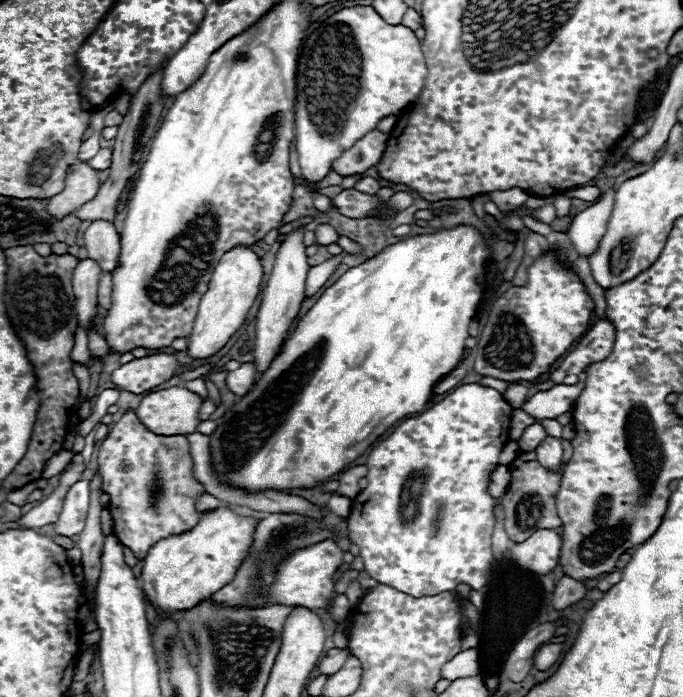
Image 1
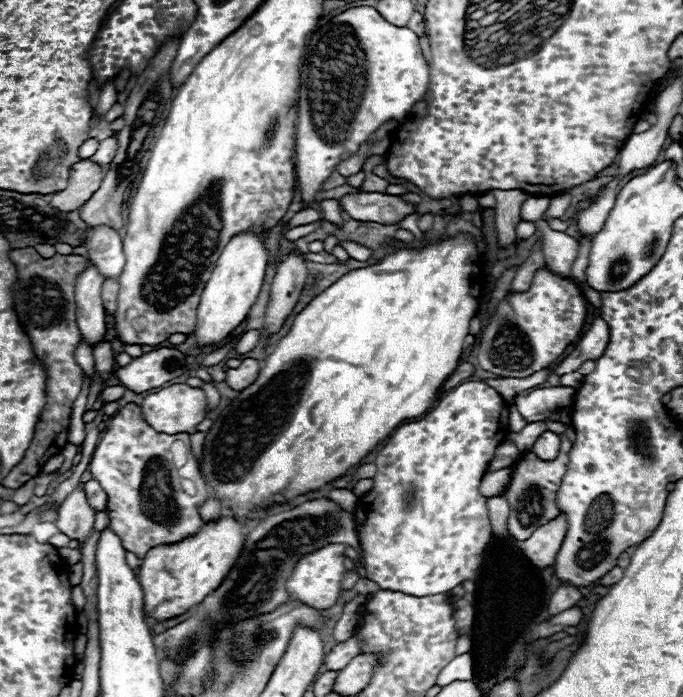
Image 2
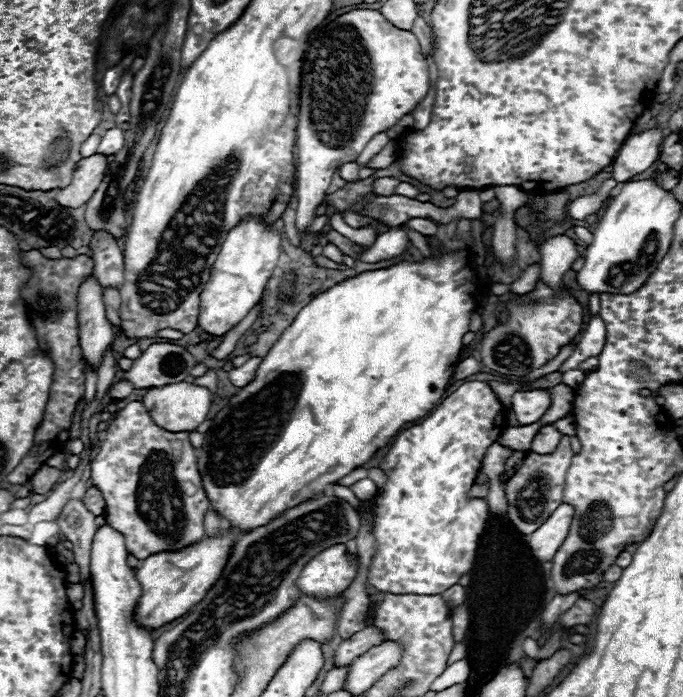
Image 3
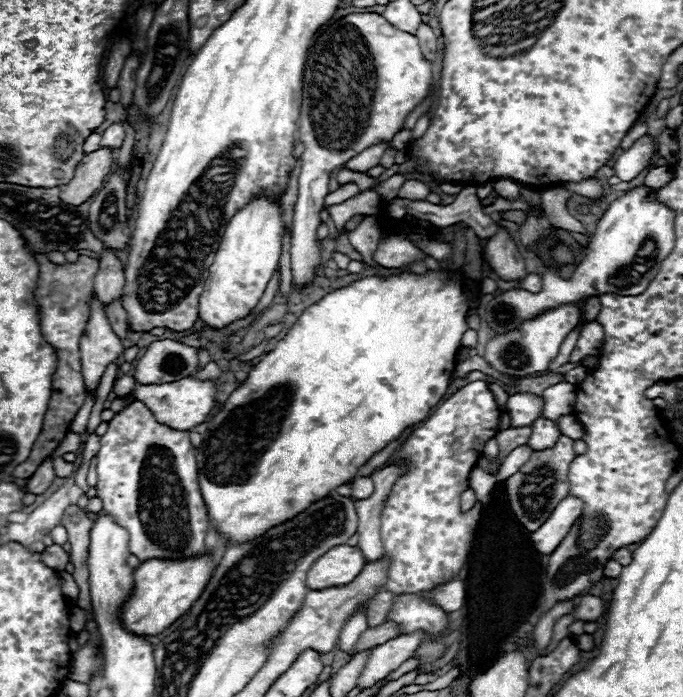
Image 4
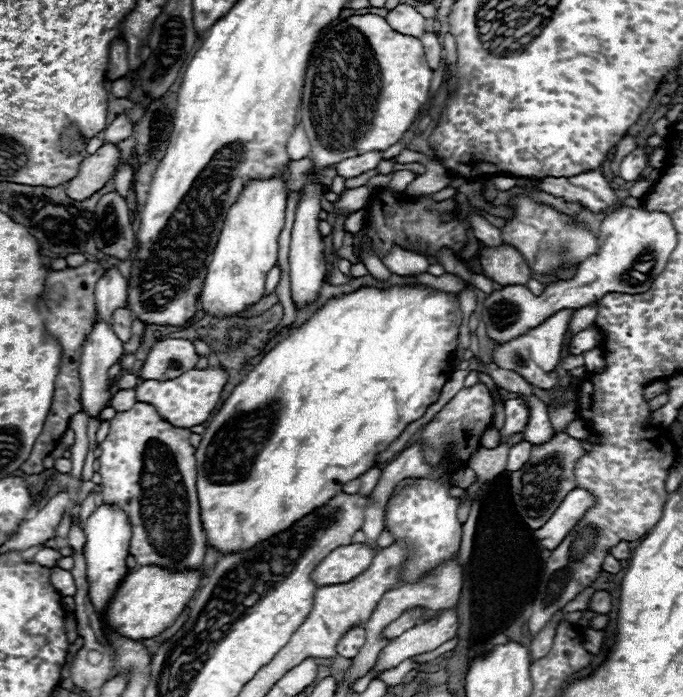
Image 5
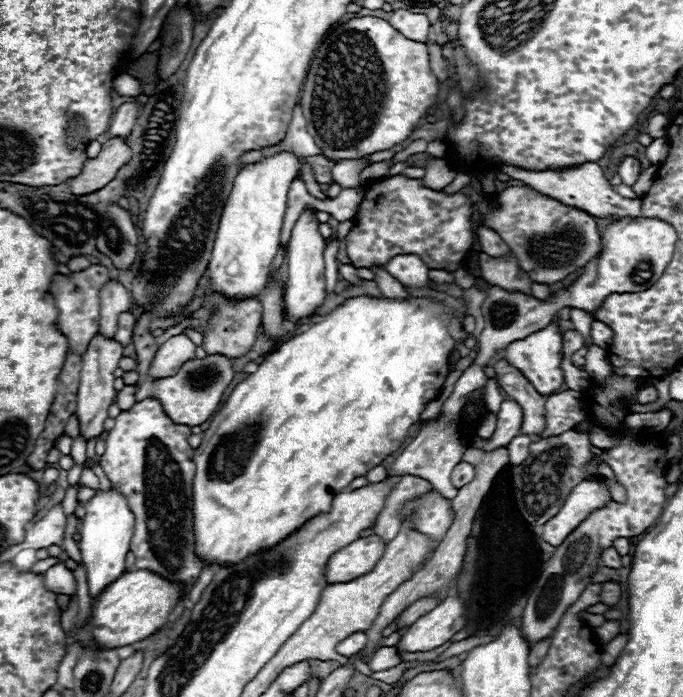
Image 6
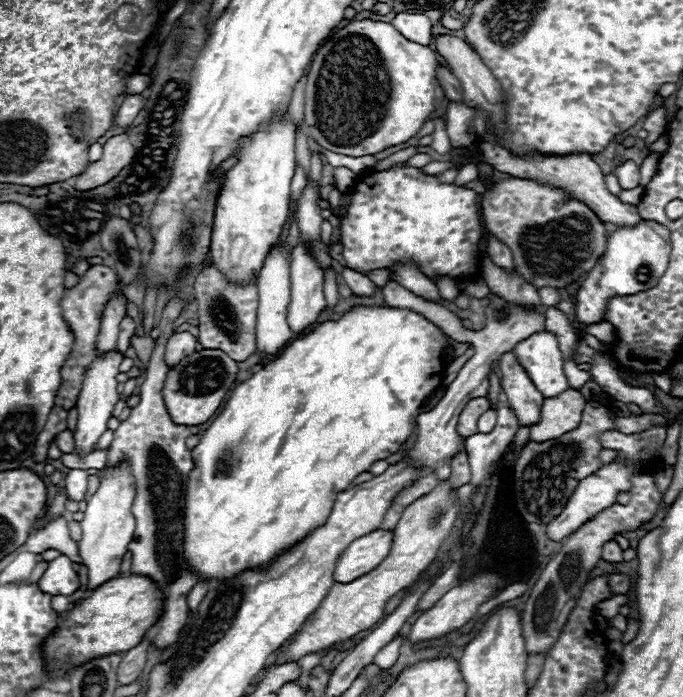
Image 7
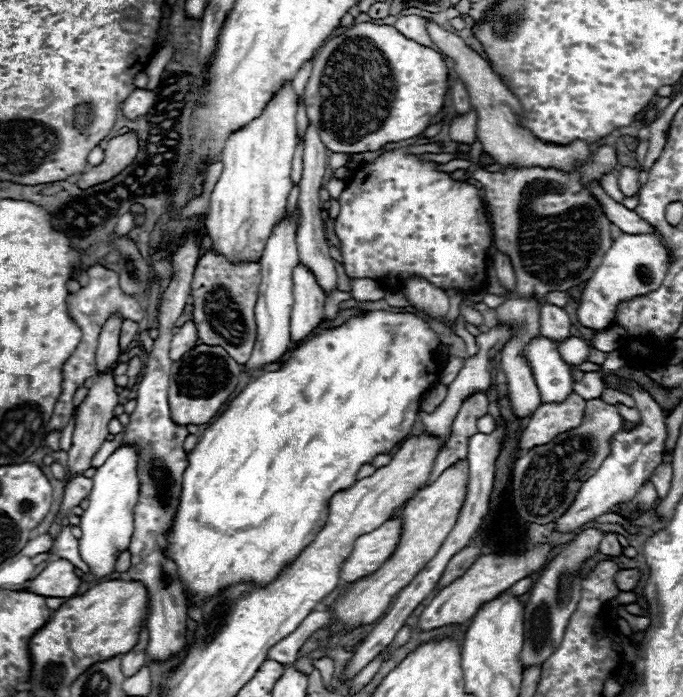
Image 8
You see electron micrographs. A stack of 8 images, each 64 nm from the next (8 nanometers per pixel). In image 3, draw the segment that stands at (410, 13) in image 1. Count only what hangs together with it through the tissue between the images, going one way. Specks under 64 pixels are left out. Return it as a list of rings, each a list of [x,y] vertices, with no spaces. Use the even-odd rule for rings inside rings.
[[[418,16],[418,18],[414,20],[414,24],[412,24],[412,32],[414,32],[416,38],[420,40],[422,50],[428,52],[428,50],[432,48],[432,30],[430,30],[428,22],[426,22],[422,16]]]

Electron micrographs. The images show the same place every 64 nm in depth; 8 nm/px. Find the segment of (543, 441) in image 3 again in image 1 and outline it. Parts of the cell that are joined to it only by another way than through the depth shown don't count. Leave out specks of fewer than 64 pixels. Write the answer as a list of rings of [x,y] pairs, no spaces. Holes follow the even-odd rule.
[[[546,436],[546,440],[536,448],[538,462],[548,470],[558,470],[562,466],[562,444],[560,438]]]

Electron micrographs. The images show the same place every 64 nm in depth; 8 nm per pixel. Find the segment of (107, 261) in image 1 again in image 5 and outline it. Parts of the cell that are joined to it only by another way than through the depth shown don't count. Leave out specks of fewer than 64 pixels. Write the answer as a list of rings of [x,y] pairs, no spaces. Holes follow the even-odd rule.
[[[108,268],[96,282],[96,308],[98,316],[110,324],[110,314],[116,308],[124,308],[128,300],[128,282],[118,268]]]

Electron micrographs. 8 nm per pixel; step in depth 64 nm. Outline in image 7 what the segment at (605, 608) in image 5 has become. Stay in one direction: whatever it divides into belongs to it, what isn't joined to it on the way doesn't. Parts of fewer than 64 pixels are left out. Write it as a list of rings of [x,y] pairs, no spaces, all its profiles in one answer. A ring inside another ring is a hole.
[[[614,574],[608,578],[608,586],[610,586],[610,592],[612,596],[616,594],[626,594],[630,590],[630,580],[626,576],[620,576],[620,574]]]

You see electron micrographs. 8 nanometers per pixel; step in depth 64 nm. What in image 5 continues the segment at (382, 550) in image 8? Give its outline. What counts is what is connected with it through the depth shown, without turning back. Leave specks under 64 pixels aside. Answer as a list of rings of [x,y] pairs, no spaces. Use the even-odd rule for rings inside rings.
[[[348,544],[332,550],[312,572],[312,580],[318,586],[342,584],[356,578],[372,564],[374,552],[364,544]]]

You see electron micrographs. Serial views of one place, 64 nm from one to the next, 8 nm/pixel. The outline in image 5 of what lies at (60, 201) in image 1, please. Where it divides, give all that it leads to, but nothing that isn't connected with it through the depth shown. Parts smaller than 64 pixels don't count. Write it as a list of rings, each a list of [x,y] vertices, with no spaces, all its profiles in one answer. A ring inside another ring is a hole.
[[[104,144],[98,152],[86,156],[80,164],[78,174],[66,184],[68,198],[76,202],[90,198],[112,178],[120,160],[122,160],[122,154],[116,144]]]

